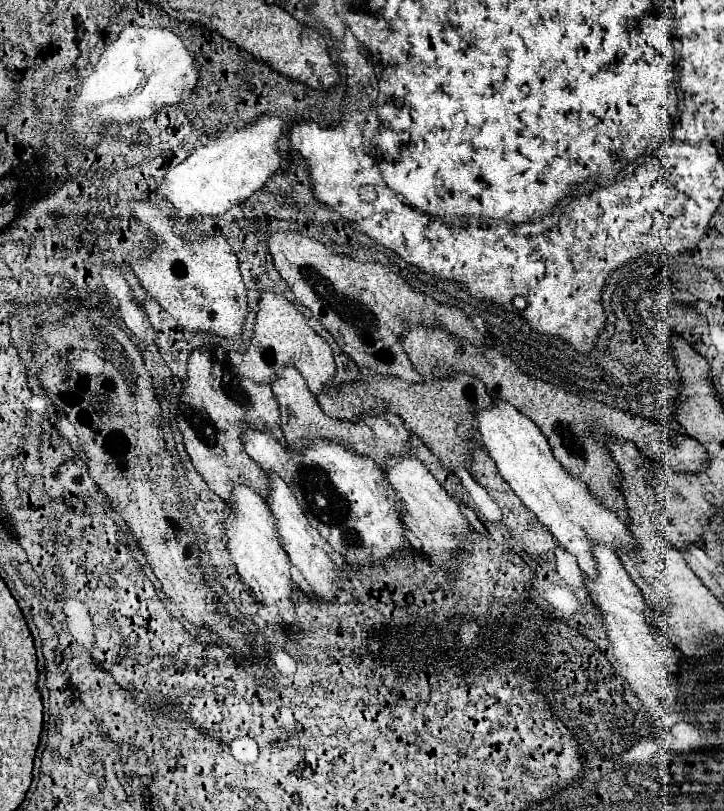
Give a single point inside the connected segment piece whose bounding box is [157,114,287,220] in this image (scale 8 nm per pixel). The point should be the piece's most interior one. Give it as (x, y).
(217, 176)

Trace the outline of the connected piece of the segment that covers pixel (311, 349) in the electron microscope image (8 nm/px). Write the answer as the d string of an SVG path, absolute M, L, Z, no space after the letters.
M269 290L261 292L257 302L251 344L245 344L245 348L233 348L227 352L227 356L243 376L261 384L271 384L271 380L279 376L279 370L291 364L301 372L313 394L317 394L335 376L333 352L325 338L307 324L305 316L287 298Z

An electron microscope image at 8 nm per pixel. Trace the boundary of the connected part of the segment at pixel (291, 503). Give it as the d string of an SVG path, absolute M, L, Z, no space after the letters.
M267 472L267 480L269 480L269 490L267 490L267 506L275 518L275 528L281 540L283 550L287 552L291 564L303 574L303 578L311 584L313 592L317 596L323 596L325 600L333 598L335 592L339 590L339 576L337 576L337 566L331 562L329 554L327 554L327 542L325 538L305 520L305 514L301 510L301 506L297 504L297 500L293 498L291 488L275 474L275 472Z

